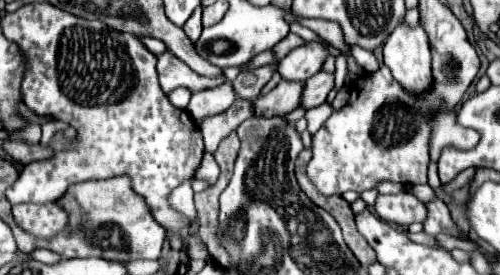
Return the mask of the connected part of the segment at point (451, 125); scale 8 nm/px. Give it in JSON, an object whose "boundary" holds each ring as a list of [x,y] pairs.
{"boundary":[[[441,110],[441,114],[433,114],[433,130],[431,130],[431,144],[429,156],[431,162],[437,162],[443,148],[473,148],[479,142],[479,134],[471,128],[457,126],[457,112],[455,110]]]}

